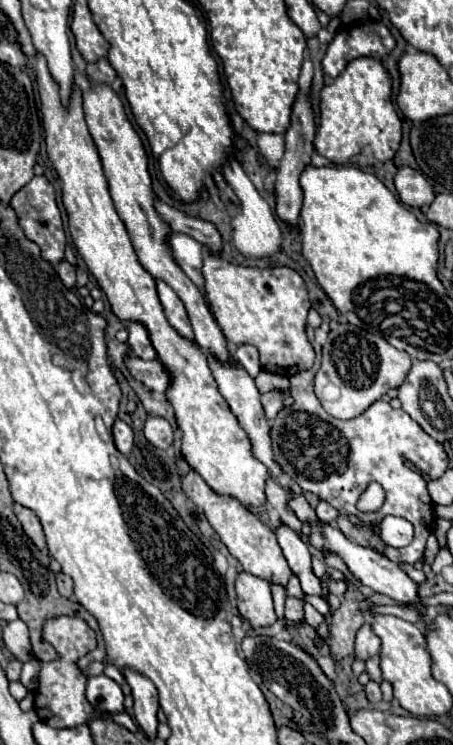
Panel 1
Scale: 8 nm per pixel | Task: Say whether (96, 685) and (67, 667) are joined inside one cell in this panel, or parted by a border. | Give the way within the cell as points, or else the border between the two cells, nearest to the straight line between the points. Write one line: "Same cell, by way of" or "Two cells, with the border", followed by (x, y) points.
Two cells, with the border (88, 677), (85, 694), (87, 695), (87, 700), (94, 704), (98, 711), (112, 713), (125, 711)

